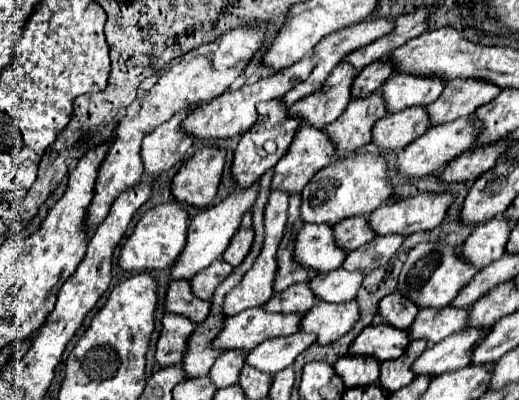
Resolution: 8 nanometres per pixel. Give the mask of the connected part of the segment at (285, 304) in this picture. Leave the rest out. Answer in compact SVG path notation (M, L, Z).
M296 284L288 290L284 290L282 294L272 296L272 300L268 300L268 304L264 304L264 312L280 312L280 314L304 314L308 312L308 308L312 308L316 304L316 298L312 294L312 290L308 288L308 284Z

